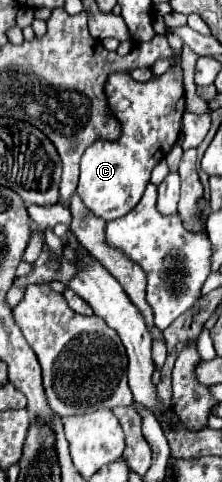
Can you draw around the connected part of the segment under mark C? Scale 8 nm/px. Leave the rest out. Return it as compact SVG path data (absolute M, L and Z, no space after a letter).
M170 66L162 76L152 76L148 82L136 82L130 74L112 74L106 96L112 114L122 124L122 136L116 142L98 140L92 144L92 154L81 158L76 192L94 216L116 220L140 202L152 168L170 152L180 134L184 114L182 66Z

